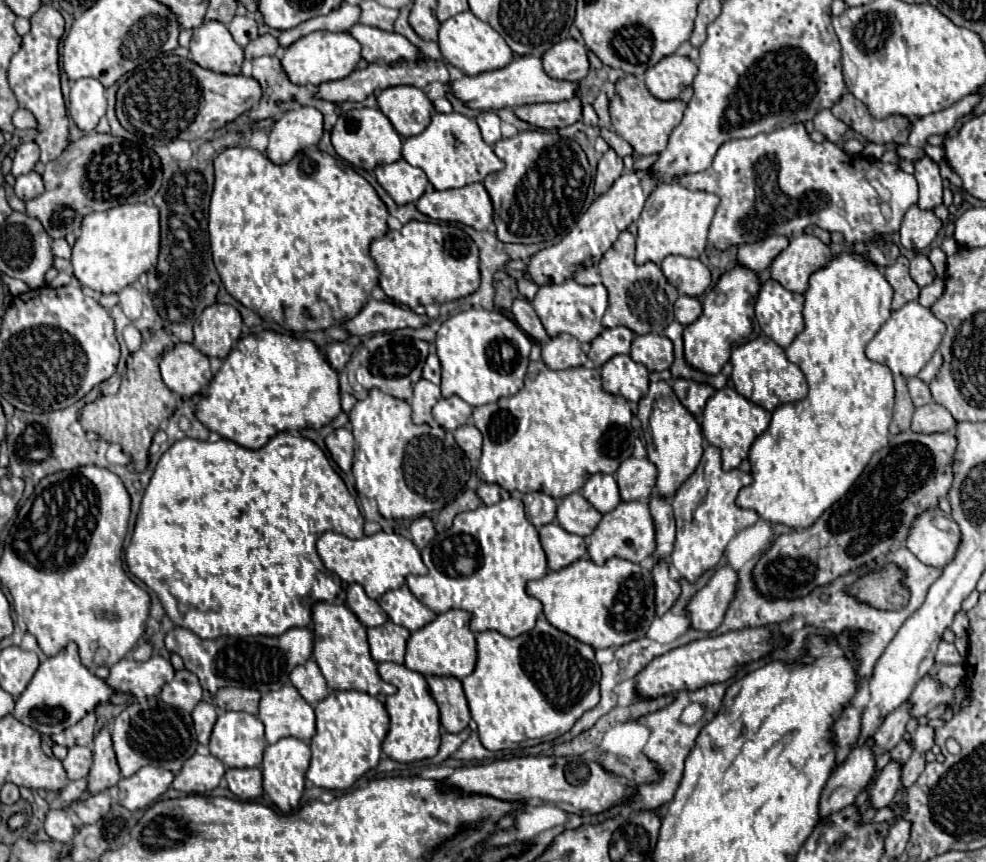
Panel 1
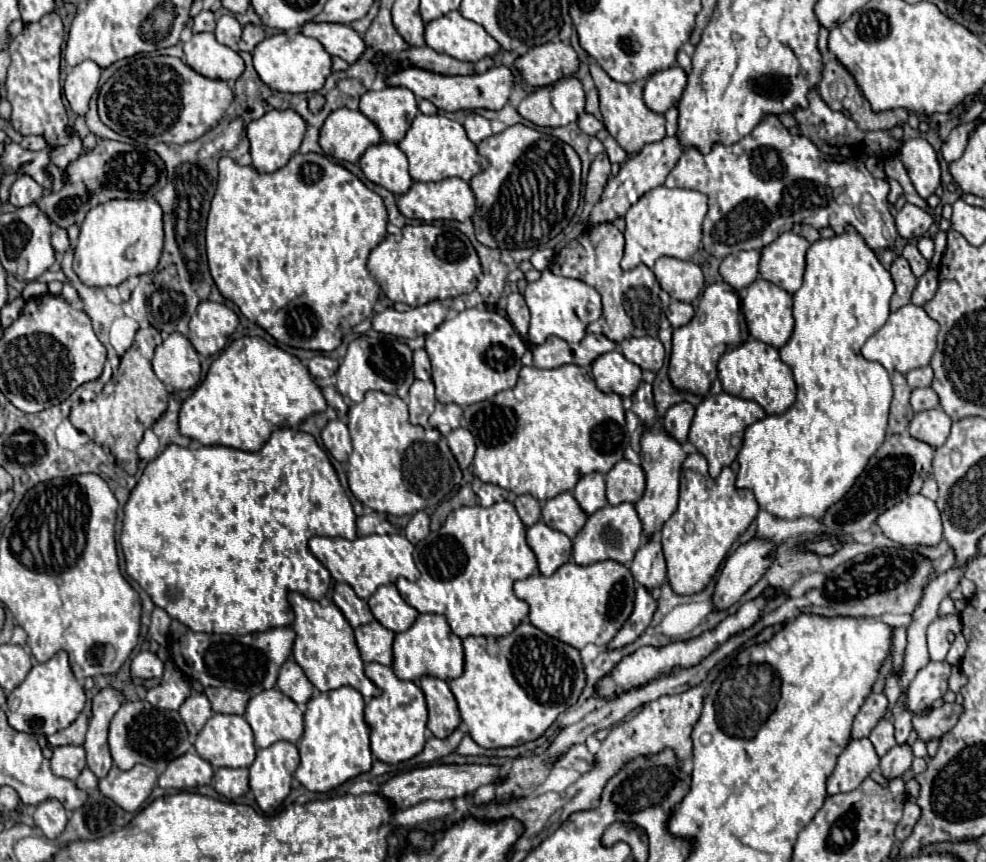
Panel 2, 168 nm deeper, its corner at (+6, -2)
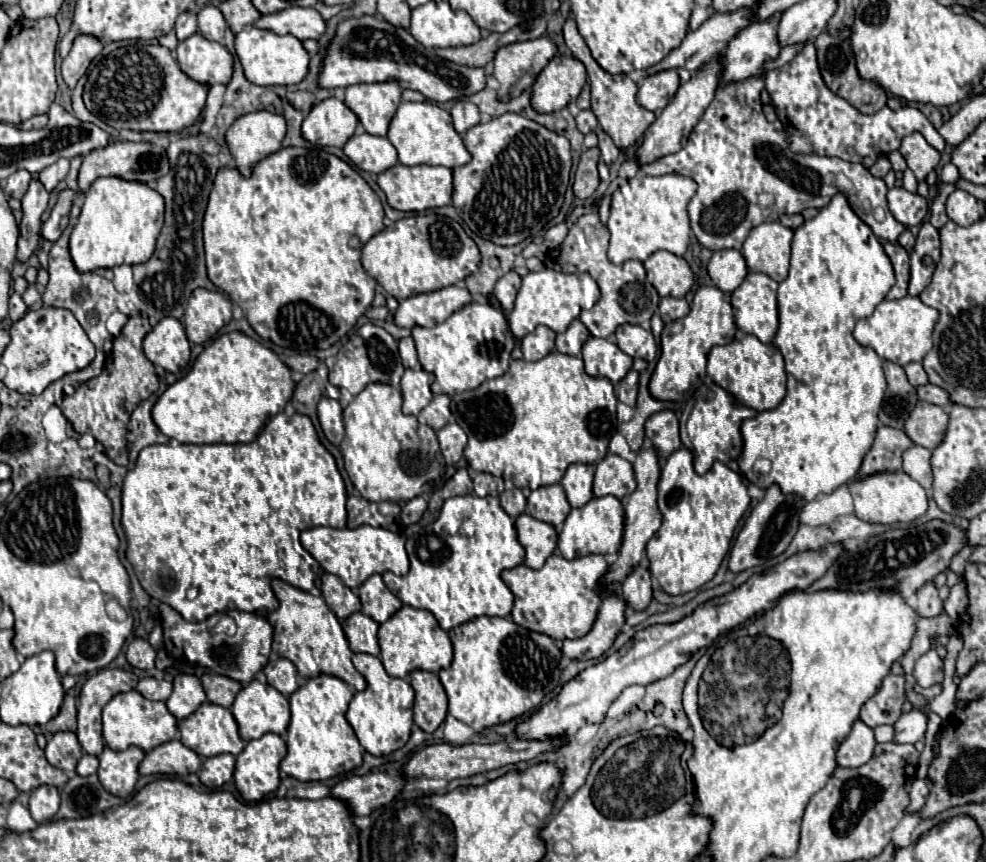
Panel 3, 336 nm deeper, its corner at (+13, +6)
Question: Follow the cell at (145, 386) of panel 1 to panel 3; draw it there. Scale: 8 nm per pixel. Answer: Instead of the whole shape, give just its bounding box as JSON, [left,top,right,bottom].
[60,316,158,466]

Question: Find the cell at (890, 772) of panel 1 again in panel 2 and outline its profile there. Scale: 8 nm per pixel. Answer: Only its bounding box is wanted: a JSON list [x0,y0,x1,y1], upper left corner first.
[881,744,913,778]

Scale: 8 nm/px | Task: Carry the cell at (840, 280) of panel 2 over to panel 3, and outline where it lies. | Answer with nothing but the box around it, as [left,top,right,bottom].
[738,194,894,502]

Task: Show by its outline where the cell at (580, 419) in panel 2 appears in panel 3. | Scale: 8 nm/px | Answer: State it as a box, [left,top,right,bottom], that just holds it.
[450,352,618,490]

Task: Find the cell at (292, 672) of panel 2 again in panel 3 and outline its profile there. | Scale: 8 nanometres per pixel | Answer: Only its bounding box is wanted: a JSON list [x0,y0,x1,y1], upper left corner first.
[264,656,298,696]

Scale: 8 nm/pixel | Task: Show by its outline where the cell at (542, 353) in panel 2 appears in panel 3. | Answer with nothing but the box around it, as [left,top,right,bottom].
[520,326,556,360]

